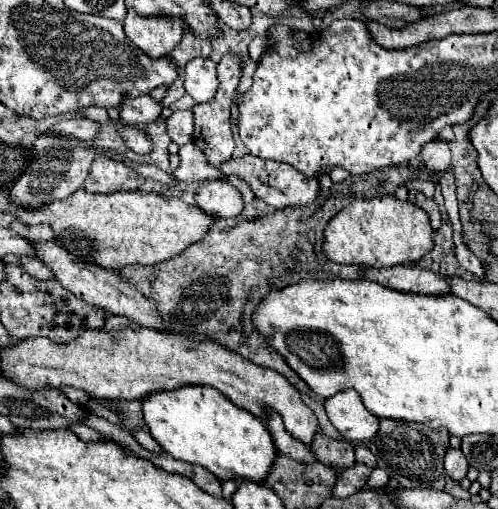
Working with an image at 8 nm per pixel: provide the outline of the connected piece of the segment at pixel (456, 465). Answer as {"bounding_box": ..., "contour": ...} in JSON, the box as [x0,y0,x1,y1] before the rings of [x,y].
{"bounding_box":[445,448,467,482],"contour":[[[449,448],[449,452],[445,454],[445,472],[457,482],[467,476],[467,458],[459,448]]]}

